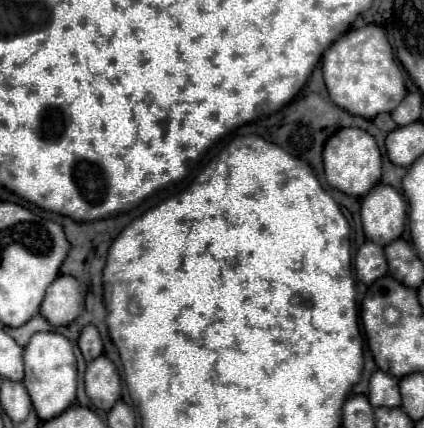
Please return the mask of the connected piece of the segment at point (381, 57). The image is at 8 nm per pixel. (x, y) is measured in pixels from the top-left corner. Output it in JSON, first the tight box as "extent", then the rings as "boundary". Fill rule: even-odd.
{"extent":[322,25,406,119],"boundary":[[[378,25],[350,29],[334,41],[322,57],[322,73],[330,99],[352,115],[374,119],[380,113],[390,113],[406,95],[402,71],[390,53],[386,33]]]}

